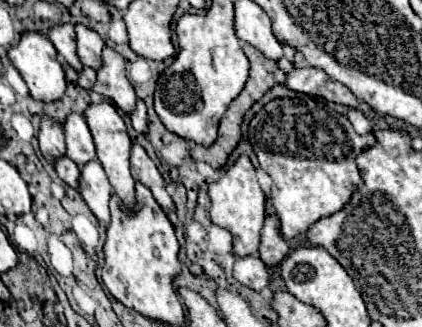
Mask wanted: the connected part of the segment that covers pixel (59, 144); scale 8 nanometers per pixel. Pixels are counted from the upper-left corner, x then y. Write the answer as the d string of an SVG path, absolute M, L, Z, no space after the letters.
M48 116L42 118L40 132L38 132L38 142L40 142L42 156L48 158L50 164L54 164L54 158L60 158L62 154L66 154L64 132L62 132L62 128L60 128L58 124L54 124Z

